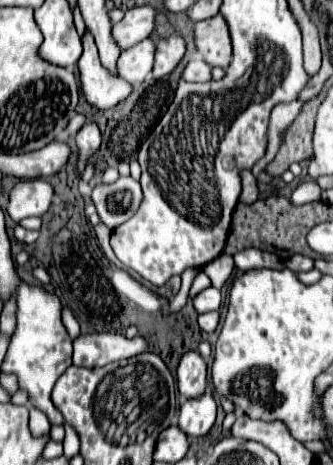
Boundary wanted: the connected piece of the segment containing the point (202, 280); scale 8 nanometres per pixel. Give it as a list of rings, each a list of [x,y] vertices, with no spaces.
[[[200,271],[200,273],[196,275],[196,279],[194,279],[194,283],[192,283],[190,297],[194,297],[196,293],[200,293],[200,291],[202,291],[202,289],[206,289],[206,287],[210,287],[210,279],[208,279],[208,275],[206,275],[204,271]]]

